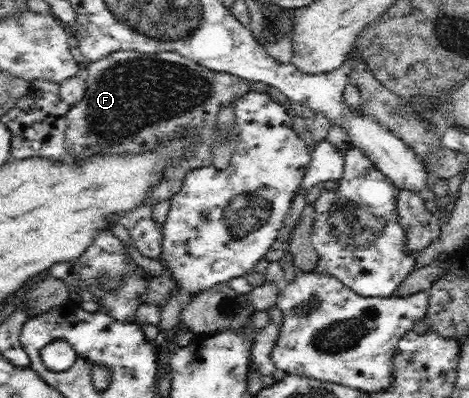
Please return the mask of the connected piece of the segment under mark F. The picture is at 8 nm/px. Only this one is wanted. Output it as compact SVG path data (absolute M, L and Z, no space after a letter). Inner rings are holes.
M117 50L97 62L89 62L83 75L85 96L66 114L64 142L77 162L93 154L137 154L141 150L153 150L171 140L167 136L181 136L183 132L199 136L197 148L164 170L160 183L149 191L146 201L136 209L118 214L119 222L127 228L138 251L153 260L159 259L163 223L153 218L153 206L173 198L190 169L212 165L217 112L223 106L233 105L249 91L251 82L228 72L209 70L175 51L149 54Z

